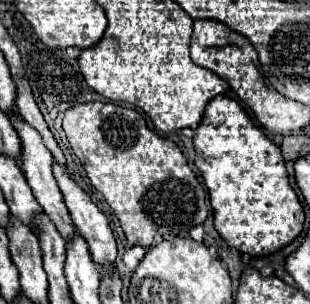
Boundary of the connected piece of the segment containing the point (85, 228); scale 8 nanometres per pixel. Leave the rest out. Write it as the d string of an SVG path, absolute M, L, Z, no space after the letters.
M56 162L54 176L64 194L64 202L70 210L74 226L88 244L92 262L102 270L112 268L116 260L116 240L112 236L106 216L92 204L90 196L72 180L72 176L56 166Z

